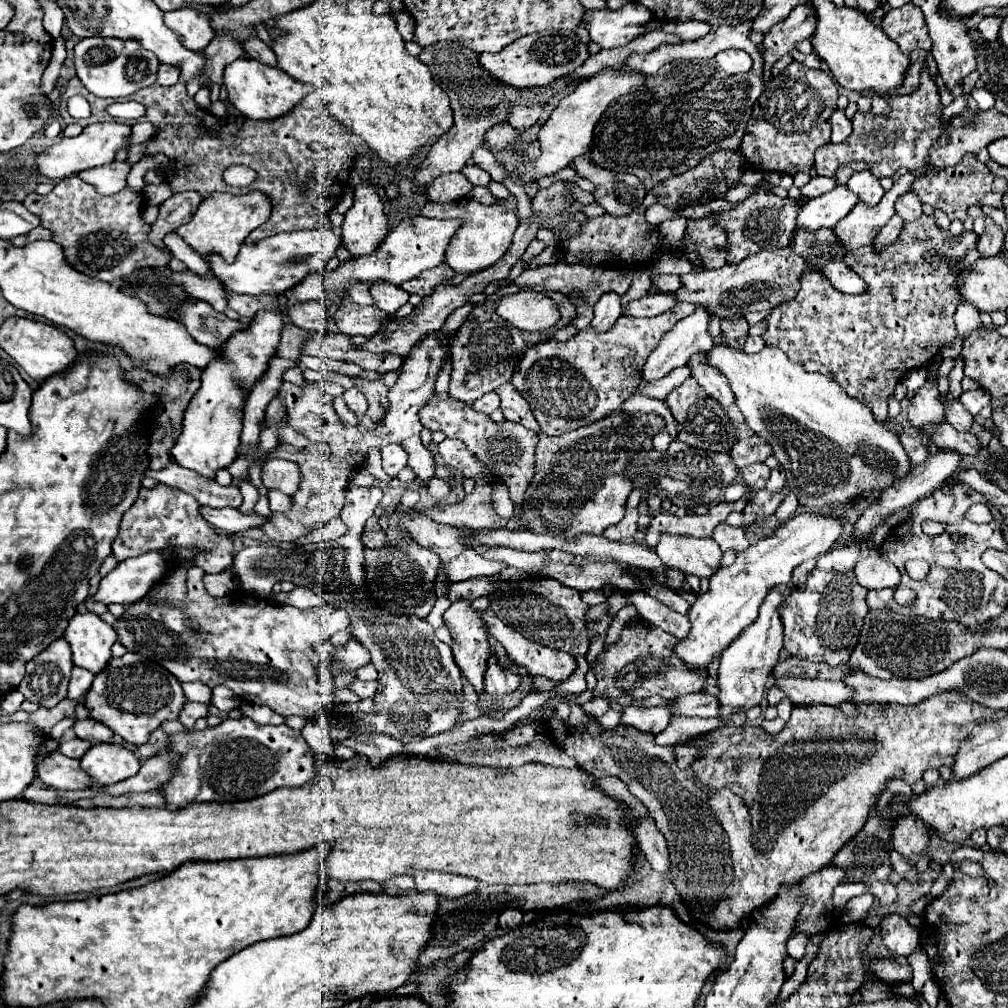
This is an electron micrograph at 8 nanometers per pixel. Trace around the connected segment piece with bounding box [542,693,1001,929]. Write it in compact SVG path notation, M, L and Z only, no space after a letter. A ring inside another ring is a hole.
M569 693L569 695L553 695L545 701L542 708L547 711L547 705L551 707L551 715L547 717L545 724L547 731L555 744L567 755L575 757L579 767L593 773L595 777L607 777L607 775L615 775L619 777L631 795L635 795L647 809L649 815L653 817L657 829L665 835L667 839L667 847L669 847L669 859L671 859L671 875L673 875L673 883L681 895L681 899L685 901L685 905L689 907L691 915L703 923L709 923L715 929L735 929L743 919L747 919L753 911L757 911L759 907L767 905L779 891L781 883L793 883L793 881L801 881L803 877L807 877L809 873L821 869L823 865L827 865L827 861L831 861L835 857L835 853L841 849L841 845L845 845L851 837L855 837L855 833L859 833L859 829L865 825L867 815L873 811L873 807L877 805L877 799L883 793L883 787L893 781L893 779L901 779L909 785L913 785L915 781L921 779L921 775L927 769L939 769L941 765L953 765L955 761L955 753L959 749L961 739L965 739L969 735L969 725L975 725L983 719L995 719L1001 713L995 709L987 709L985 705L975 705L975 701L971 701L969 697L963 697L963 693L937 693L935 697L927 697L927 701L921 701L919 705L895 705L891 703L887 707L887 711L881 711L879 703L867 703L867 705L859 705L859 717L857 719L847 719L837 707L827 707L827 705L807 705L807 707L793 707L793 713L789 717L789 721L785 723L783 731L779 731L777 735L769 735L765 733L761 727L723 727L717 731L711 731L707 735L697 735L691 737L693 745L701 751L701 755L691 763L691 771L693 771L693 783L687 783L687 775L683 769L677 767L677 757L675 757L675 749L671 745L657 745L655 743L655 735L651 733L639 733L637 729L629 729L627 725L619 725L617 729L603 729L599 725L599 721L591 715L585 713L585 709L577 703L577 695ZM737 797L743 801L743 805L749 809L751 821L741 821L741 813L737 807Z

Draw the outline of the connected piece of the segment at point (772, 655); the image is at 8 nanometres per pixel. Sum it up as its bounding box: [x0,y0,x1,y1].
[719,585,791,719]

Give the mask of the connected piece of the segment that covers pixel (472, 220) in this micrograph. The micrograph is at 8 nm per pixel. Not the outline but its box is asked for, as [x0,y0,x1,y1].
[421,197,519,273]

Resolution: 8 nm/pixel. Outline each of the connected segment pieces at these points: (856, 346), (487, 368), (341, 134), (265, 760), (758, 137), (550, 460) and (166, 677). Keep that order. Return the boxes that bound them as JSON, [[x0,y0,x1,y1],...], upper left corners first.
[[761,215,979,421],[449,291,575,403],[129,81,371,243],[161,717,315,807],[741,61,837,175],[421,411,665,539],[83,651,185,745]]

